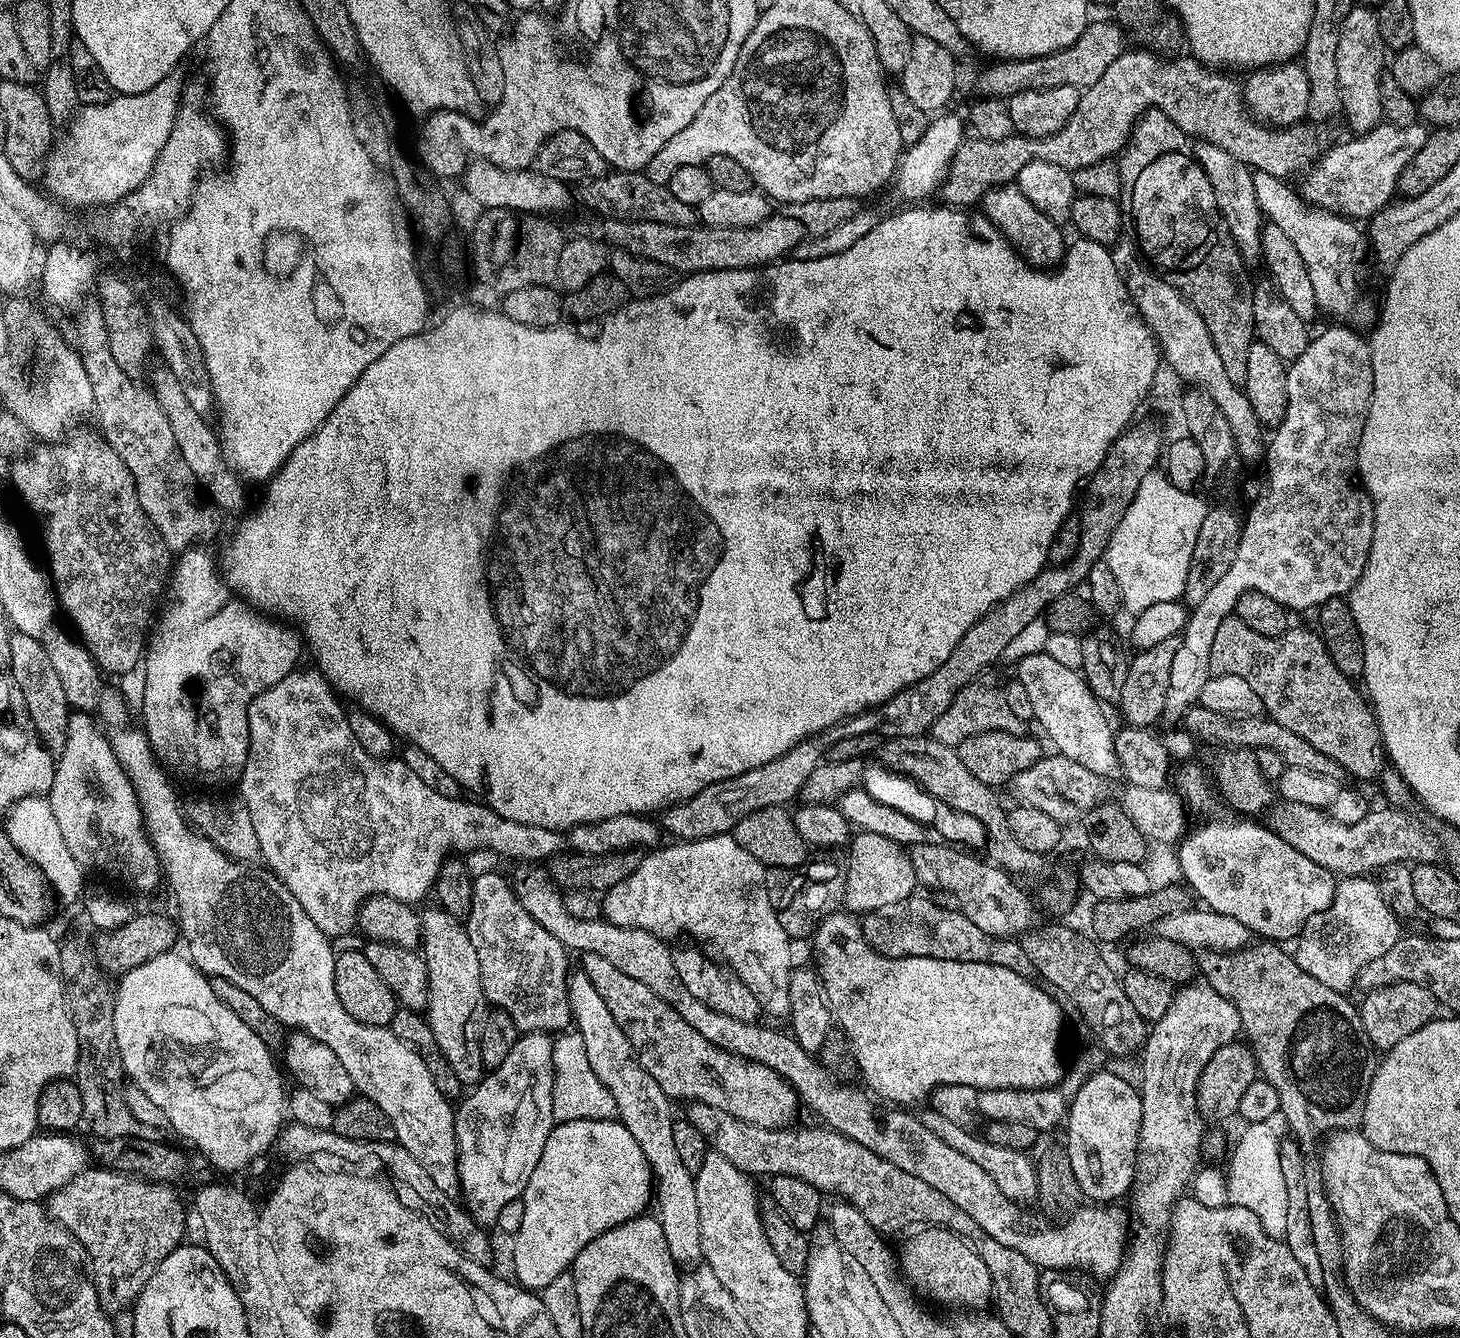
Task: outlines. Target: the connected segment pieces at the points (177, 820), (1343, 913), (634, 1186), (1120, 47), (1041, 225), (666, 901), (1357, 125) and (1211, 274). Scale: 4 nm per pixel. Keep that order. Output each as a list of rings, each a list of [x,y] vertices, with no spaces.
[[[101,687],[98,720],[114,750],[114,758],[118,758],[122,770],[134,786],[134,794],[138,798],[138,806],[144,819],[144,831],[148,833],[148,840],[160,859],[163,879],[166,884],[168,880],[169,890],[176,895],[175,915],[178,917],[178,928],[182,933],[183,943],[184,940],[188,943],[187,955],[192,963],[205,976],[234,982],[234,986],[246,990],[246,994],[253,996],[262,1005],[262,1010],[274,1014],[274,1018],[278,1018],[289,1029],[310,1034],[318,1042],[330,1046],[330,1050],[338,1054],[338,1062],[346,1066],[346,1074],[350,1074],[353,1089],[361,1097],[372,1100],[385,1112],[396,1131],[395,1139],[403,1148],[410,1150],[410,1154],[414,1154],[418,1162],[422,1162],[422,1170],[426,1170],[426,1174],[434,1178],[434,1186],[438,1186],[442,1194],[455,1197],[460,1192],[456,1113],[453,1101],[444,1096],[442,1090],[438,1090],[437,1077],[426,1070],[424,1056],[416,1053],[409,1041],[395,1036],[391,1027],[366,1026],[346,1014],[334,990],[337,953],[332,952],[333,941],[322,930],[318,930],[314,922],[310,922],[310,914],[302,910],[298,898],[294,898],[294,894],[286,890],[284,883],[273,872],[232,859],[193,827],[185,809],[184,812],[180,809],[180,800],[168,781],[169,773],[156,759],[148,733],[137,721],[136,724],[132,721],[132,713],[133,709],[119,687]]]
[[[1350,876],[1337,883],[1330,906],[1304,923],[1307,934],[1295,941],[1294,955],[1298,966],[1302,966],[1310,978],[1318,978],[1318,982],[1330,986],[1330,990],[1347,993],[1348,987],[1359,981],[1360,971],[1374,962],[1374,958],[1382,958],[1382,954],[1400,940],[1400,924],[1401,921],[1386,906],[1375,879]]]
[[[566,1120],[557,1123],[552,1129],[550,1138],[546,1138],[546,1146],[542,1146],[542,1158],[538,1158],[538,1166],[534,1166],[534,1174],[530,1174],[530,1182],[526,1186],[522,1197],[522,1205],[524,1204],[524,1213],[520,1216],[520,1229],[516,1232],[516,1241],[512,1244],[512,1268],[516,1271],[515,1279],[521,1288],[529,1290],[542,1290],[546,1286],[550,1286],[550,1282],[554,1282],[554,1278],[558,1278],[558,1274],[569,1271],[572,1263],[578,1258],[578,1254],[590,1242],[594,1242],[594,1238],[601,1236],[606,1230],[610,1230],[614,1226],[618,1226],[627,1220],[633,1220],[635,1216],[641,1215],[645,1211],[644,1208],[653,1199],[654,1196],[654,1175],[652,1167],[648,1164],[648,1160],[642,1154],[642,1146],[638,1146],[638,1142],[634,1142],[634,1134],[630,1134],[630,1130],[626,1130],[626,1126],[611,1120]]]
[[[1093,19],[1084,33],[1070,46],[1045,56],[1022,58],[1021,60],[996,60],[989,68],[984,68],[976,76],[976,96],[985,100],[1007,102],[1022,90],[1046,90],[1054,86],[1074,86],[1078,89],[1089,88],[1106,74],[1110,62],[1126,50],[1126,37],[1119,24],[1108,20]]]
[[[1015,183],[1002,184],[999,188],[991,188],[982,201],[982,214],[996,227],[1005,240],[1028,261],[1034,268],[1052,270],[1063,261],[1066,251],[1061,225],[1055,224]]]
[[[717,834],[705,840],[672,843],[674,844],[669,848],[660,846],[649,851],[645,855],[648,857],[645,860],[643,857],[629,876],[622,878],[618,886],[603,893],[603,919],[619,928],[646,930],[665,942],[672,942],[675,936],[693,936],[694,939],[701,940],[696,941],[701,945],[709,944],[713,948],[711,951],[744,983],[746,990],[750,990],[750,994],[758,998],[761,1013],[765,1017],[791,1017],[790,982],[794,971],[794,944],[786,930],[782,930],[782,922],[778,922],[776,917],[772,905],[770,876],[764,865],[758,862],[758,858],[754,858],[754,854],[750,854],[750,850],[742,850],[732,834]]]
[[[1360,4],[1347,12],[1339,27],[1337,43],[1338,90],[1340,110],[1345,120],[1356,134],[1369,132],[1381,123],[1384,111],[1380,97],[1380,74],[1386,68],[1386,49],[1378,29],[1375,11]]]
[[[1179,154],[1169,155],[1152,167],[1147,167],[1136,183],[1134,215],[1138,222],[1134,240],[1143,259],[1169,284],[1173,284],[1192,303],[1194,310],[1198,310],[1207,330],[1210,331],[1211,341],[1215,344],[1226,374],[1235,384],[1243,385],[1246,378],[1247,355],[1250,346],[1256,340],[1253,326],[1255,287],[1253,280],[1250,280],[1249,269],[1229,232],[1229,227],[1218,210],[1217,196],[1200,163],[1192,156]]]

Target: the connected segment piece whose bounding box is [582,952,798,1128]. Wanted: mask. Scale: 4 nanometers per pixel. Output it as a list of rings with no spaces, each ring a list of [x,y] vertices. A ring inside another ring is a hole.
[[[585,952],[582,960],[582,970],[586,978],[594,982],[594,990],[598,990],[598,994],[602,994],[602,1002],[610,1006],[614,1022],[618,1022],[618,1026],[622,1026],[622,1034],[630,1038],[630,1046],[636,1052],[638,1062],[650,1074],[650,1078],[654,1078],[654,1082],[662,1086],[668,1097],[682,1096],[686,1102],[698,1100],[708,1106],[718,1106],[718,1110],[726,1110],[726,1114],[734,1114],[734,1118],[742,1122],[750,1122],[763,1128],[787,1128],[795,1121],[792,1119],[796,1116],[798,1093],[770,1066],[744,1060],[732,1052],[714,1046],[714,1042],[706,1042],[706,1038],[702,1038],[702,1034],[698,1034],[698,1030],[694,1030],[694,1026],[690,1026],[690,1022],[686,1022],[686,1018],[682,1018],[678,1010],[658,998],[658,994],[654,994],[650,986],[642,986],[642,982],[630,978],[630,974],[622,974],[622,970],[618,970],[618,966],[613,966],[607,958]]]

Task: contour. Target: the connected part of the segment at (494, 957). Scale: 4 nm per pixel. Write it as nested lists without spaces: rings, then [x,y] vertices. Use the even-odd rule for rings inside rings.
[[[499,871],[490,874],[482,874],[475,877],[472,882],[472,905],[470,906],[470,914],[466,917],[466,927],[470,934],[470,942],[474,942],[474,950],[478,954],[478,970],[482,978],[482,990],[484,991],[485,1001],[492,1008],[501,1008],[506,1014],[510,1014],[510,1018],[514,1018],[516,1027],[521,1033],[526,1032],[547,1032],[549,1034],[560,1034],[565,1031],[573,1023],[572,1006],[568,997],[568,979],[570,977],[570,967],[568,968],[569,949],[562,946],[562,942],[558,942],[558,938],[554,938],[554,934],[550,934],[550,930],[546,930],[546,926],[542,926],[534,920],[526,910],[526,906],[522,906],[522,902],[518,902],[515,892],[507,875],[500,876]]]

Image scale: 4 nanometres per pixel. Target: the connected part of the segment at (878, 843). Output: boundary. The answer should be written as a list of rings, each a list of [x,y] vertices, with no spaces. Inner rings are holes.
[[[867,830],[853,835],[847,845],[848,864],[844,868],[843,907],[852,914],[867,914],[882,906],[901,904],[917,891],[916,864],[908,857],[909,849],[887,836]]]

